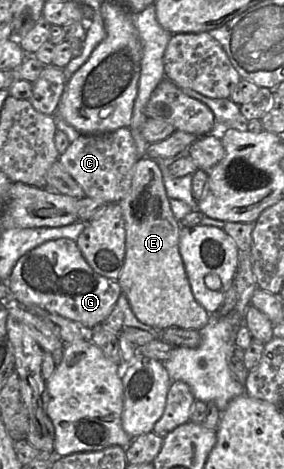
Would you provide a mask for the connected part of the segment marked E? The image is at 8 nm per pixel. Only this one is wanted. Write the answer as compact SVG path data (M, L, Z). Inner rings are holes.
M140 158L127 195L118 202L126 230L125 258L118 278L131 310L143 324L163 330L169 327L200 330L210 314L195 300L179 252L180 224L174 217L157 161Z

